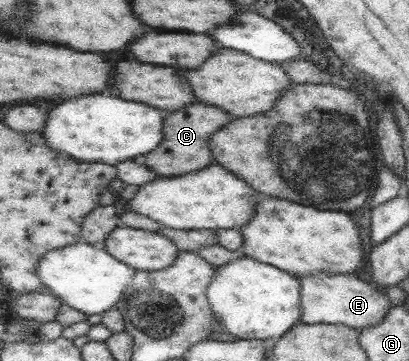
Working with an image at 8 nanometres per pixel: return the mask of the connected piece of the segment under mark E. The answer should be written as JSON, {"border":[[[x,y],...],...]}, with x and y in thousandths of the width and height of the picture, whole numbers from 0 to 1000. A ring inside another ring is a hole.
{"border":[[[778,751],[773,762],[746,762],[733,773],[741,814],[738,845],[746,856],[736,878],[743,898],[836,898],[870,914],[910,906],[929,895],[956,853],[944,812],[919,812],[900,781],[880,767],[856,767],[853,759],[826,759],[807,751]]]}

